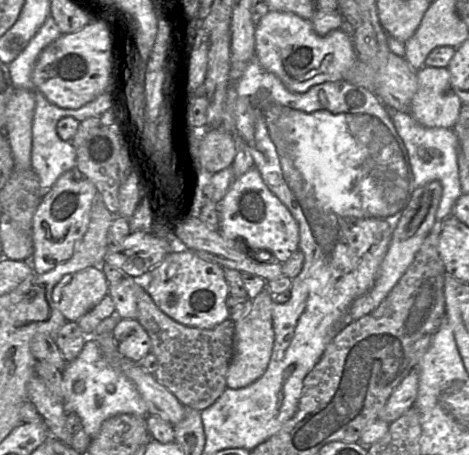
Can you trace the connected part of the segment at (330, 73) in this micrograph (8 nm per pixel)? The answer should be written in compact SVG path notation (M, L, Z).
M270 10L256 24L254 37L257 61L295 93L305 93L324 82L345 80L346 72L358 58L347 27L320 36L311 21L290 12Z

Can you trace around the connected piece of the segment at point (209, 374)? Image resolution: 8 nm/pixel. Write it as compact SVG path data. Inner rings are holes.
M135 285L135 294L137 320L147 331L151 352L157 358L155 379L185 407L202 411L211 406L227 388L226 374L234 353L235 322L226 319L211 329L186 326L161 311L140 285Z

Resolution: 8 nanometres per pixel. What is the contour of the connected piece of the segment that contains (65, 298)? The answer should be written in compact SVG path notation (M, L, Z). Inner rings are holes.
M100 266L87 267L63 287L58 309L67 321L76 322L102 301L109 285Z

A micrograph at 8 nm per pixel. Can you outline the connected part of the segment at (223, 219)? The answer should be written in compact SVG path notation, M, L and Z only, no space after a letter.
M256 167L234 180L219 203L219 212L221 234L228 239L243 240L252 252L267 251L284 263L299 250L298 222L269 190Z

